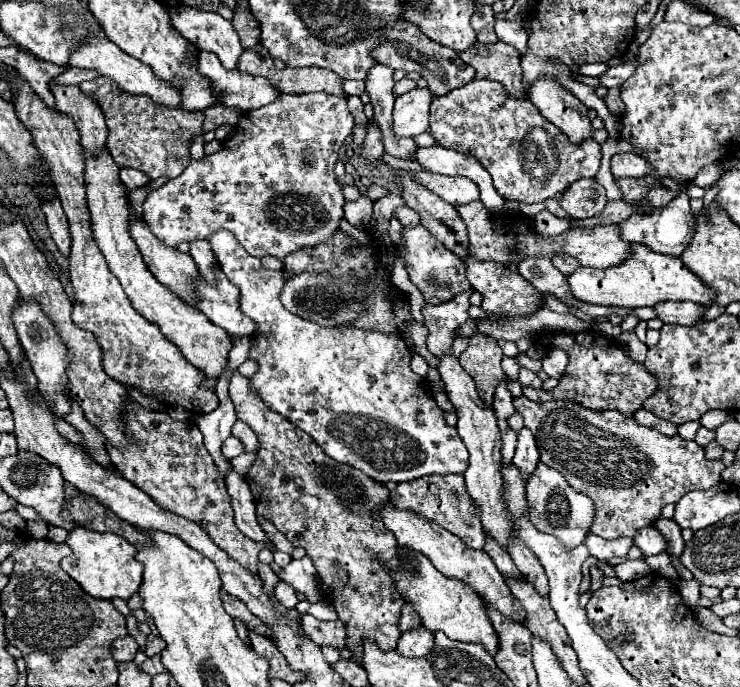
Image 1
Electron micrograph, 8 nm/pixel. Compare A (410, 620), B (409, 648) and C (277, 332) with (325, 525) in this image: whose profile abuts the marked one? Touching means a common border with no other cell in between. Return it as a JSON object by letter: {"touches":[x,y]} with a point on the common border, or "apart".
{"A":{"touches":[399,618]},"B":{"touches":[398,641]},"C":{"touches":[310,436]}}

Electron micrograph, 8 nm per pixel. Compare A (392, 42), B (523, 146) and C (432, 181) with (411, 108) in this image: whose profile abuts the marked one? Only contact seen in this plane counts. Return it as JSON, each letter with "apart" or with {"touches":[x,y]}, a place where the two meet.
{"A":{"touches":[431,91]},"B":{"touches":[428,114]},"C":"apart"}

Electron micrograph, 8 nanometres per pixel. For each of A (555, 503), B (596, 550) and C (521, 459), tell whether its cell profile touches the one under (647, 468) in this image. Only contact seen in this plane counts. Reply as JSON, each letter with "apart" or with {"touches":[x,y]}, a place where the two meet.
{"A":{"touches":[575,489]},"B":{"touches":[611,539]},"C":{"touches":[535,441]}}

